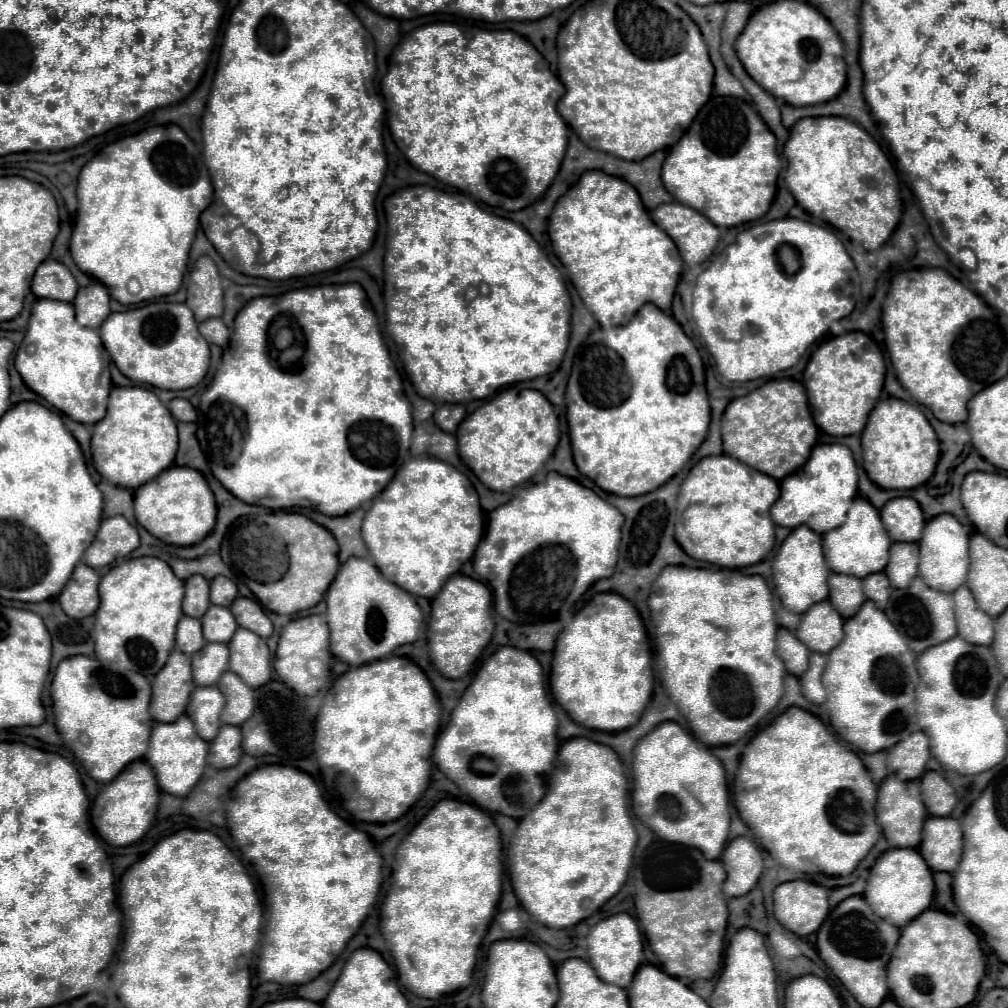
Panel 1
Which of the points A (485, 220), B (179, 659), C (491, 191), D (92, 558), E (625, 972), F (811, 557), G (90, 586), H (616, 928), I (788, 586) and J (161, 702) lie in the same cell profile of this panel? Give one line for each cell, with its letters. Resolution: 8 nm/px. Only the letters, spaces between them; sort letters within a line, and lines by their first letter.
A
B J
C
D
E H
F I
G

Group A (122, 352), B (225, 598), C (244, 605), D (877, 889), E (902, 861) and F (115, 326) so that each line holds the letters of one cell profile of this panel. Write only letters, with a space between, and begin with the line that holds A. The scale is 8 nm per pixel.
A F
B
C
D E

